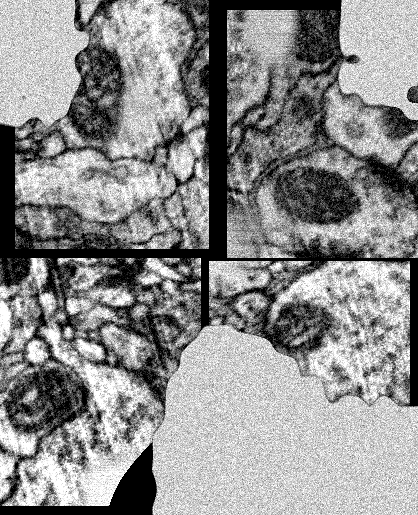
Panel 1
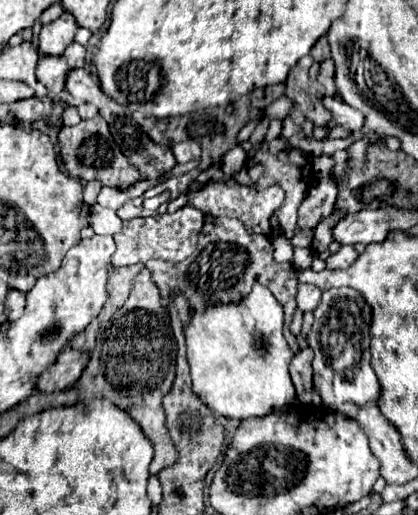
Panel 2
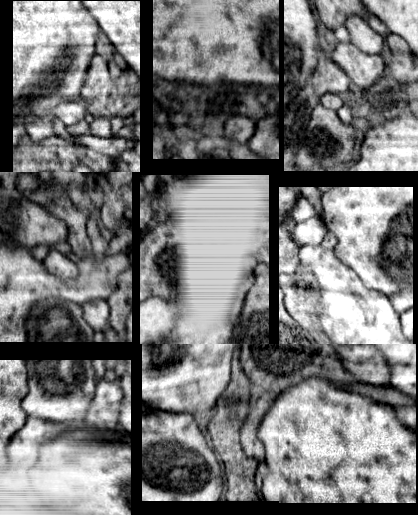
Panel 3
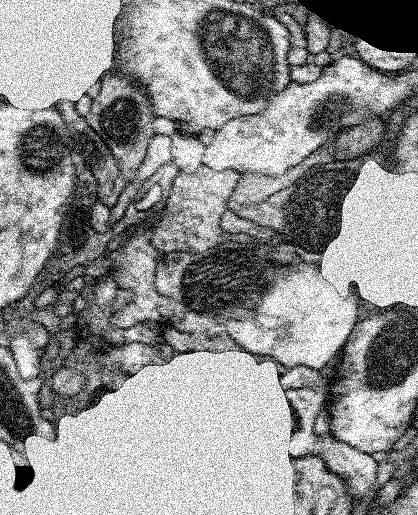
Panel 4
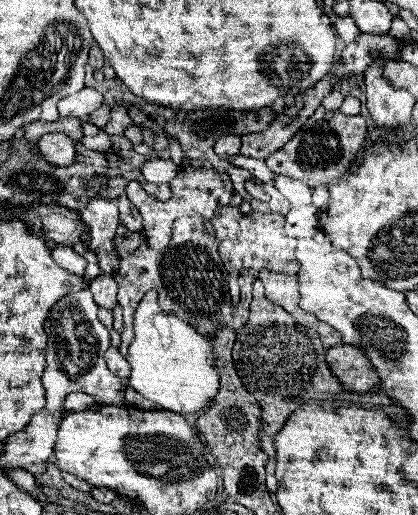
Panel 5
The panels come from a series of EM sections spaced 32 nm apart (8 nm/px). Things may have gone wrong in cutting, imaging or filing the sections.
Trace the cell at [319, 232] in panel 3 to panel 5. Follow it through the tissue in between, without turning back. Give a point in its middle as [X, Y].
[301, 222]

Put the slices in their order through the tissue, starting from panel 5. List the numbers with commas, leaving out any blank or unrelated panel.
5, 4, 2, 1, 3

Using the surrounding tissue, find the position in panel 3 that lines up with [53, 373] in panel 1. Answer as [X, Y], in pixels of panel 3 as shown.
[69, 316]

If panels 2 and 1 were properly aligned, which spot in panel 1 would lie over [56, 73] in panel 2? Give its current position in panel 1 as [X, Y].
[234, 283]

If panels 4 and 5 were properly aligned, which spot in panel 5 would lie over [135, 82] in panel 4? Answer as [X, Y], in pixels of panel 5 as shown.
[354, 158]

